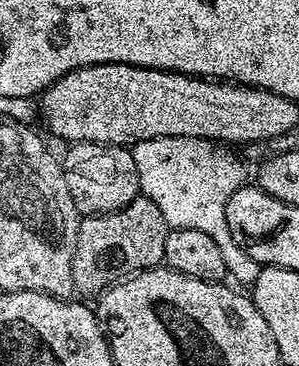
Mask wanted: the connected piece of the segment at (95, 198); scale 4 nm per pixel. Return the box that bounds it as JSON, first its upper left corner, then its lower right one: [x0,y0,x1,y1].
[62,141,141,215]

